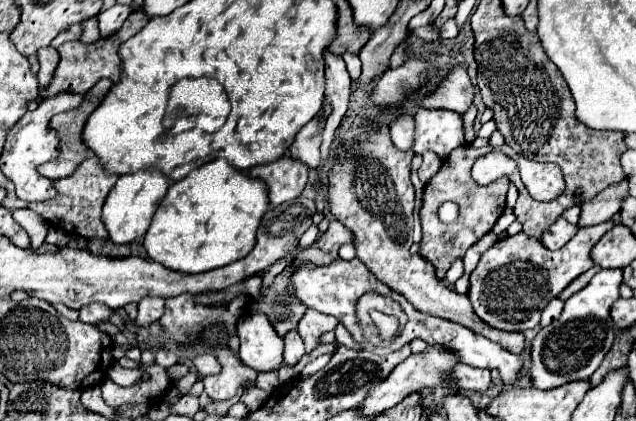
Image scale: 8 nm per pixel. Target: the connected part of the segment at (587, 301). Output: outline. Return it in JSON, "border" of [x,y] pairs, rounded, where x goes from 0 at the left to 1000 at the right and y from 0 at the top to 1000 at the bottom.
{"border":[[[947,639],[918,686],[912,686],[887,720],[887,739],[877,767],[849,781],[849,791],[836,810],[833,891],[840,919],[868,924],[896,905],[925,900],[943,872],[950,843],[959,834],[962,810],[969,800],[969,781],[959,762],[959,729],[975,705],[975,672],[975,639]]]}

